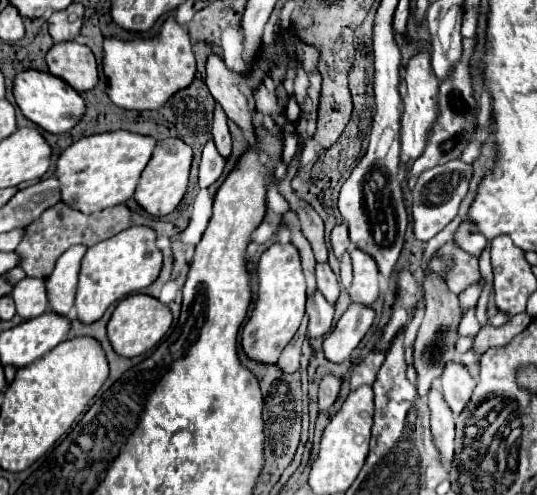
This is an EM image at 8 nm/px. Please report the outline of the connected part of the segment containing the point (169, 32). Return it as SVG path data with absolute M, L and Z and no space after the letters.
M168 17L158 37L136 37L134 41L122 41L108 37L104 39L104 75L108 77L108 97L124 109L158 109L170 95L188 87L196 75L196 57L192 51L188 31L174 19Z

